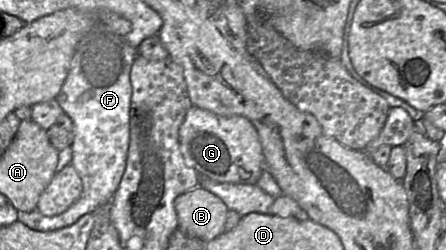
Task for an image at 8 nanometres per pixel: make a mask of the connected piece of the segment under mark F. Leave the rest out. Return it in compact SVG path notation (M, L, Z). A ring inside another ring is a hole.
M93 29L79 42L72 57L67 77L55 98L63 111L71 118L74 127L74 139L71 146L65 147L58 152L56 171L72 163L82 180L82 193L61 214L45 216L37 209L32 211L19 211L17 221L34 230L57 230L75 223L81 216L92 213L99 206L111 202L126 167L130 139L129 126L132 95L130 71L137 55L137 48L129 45L122 36L107 29Z

